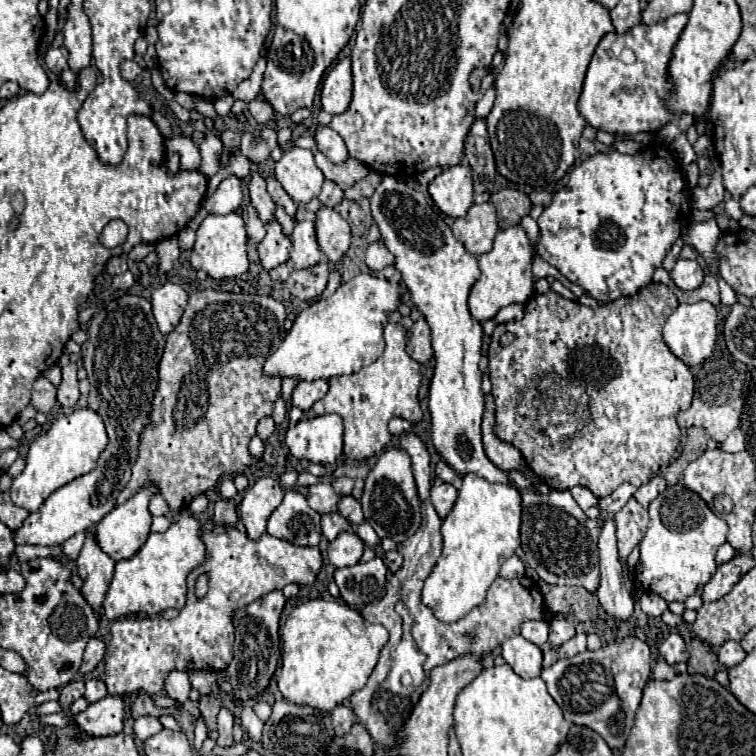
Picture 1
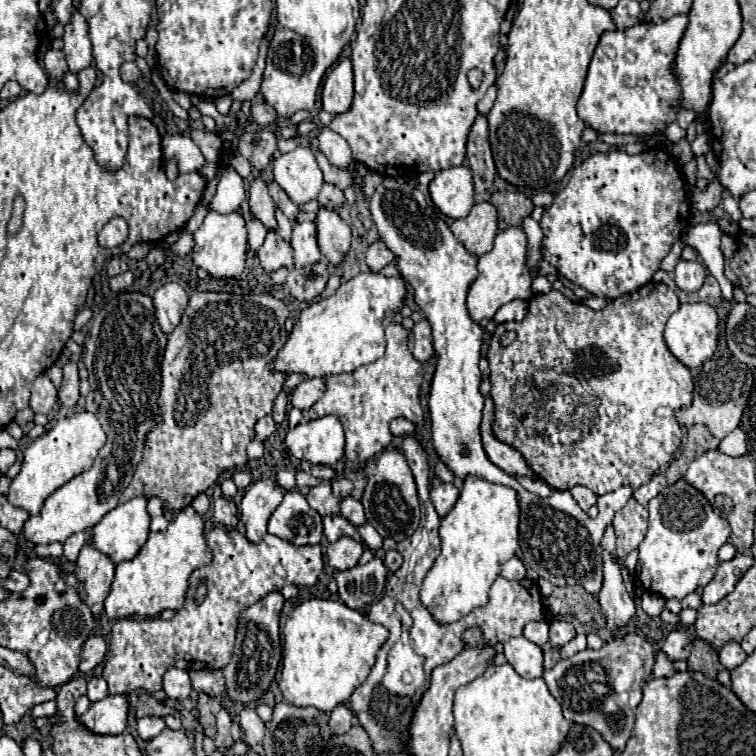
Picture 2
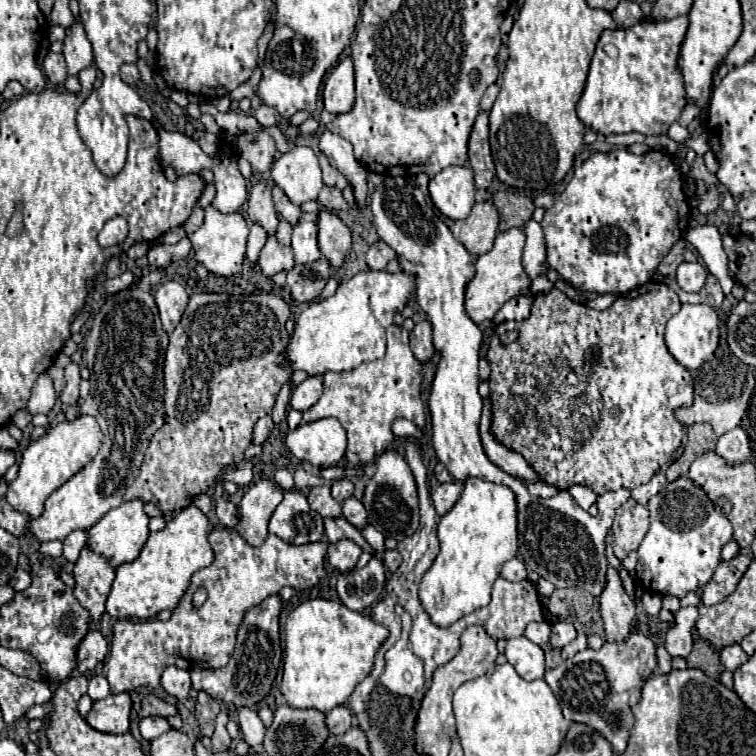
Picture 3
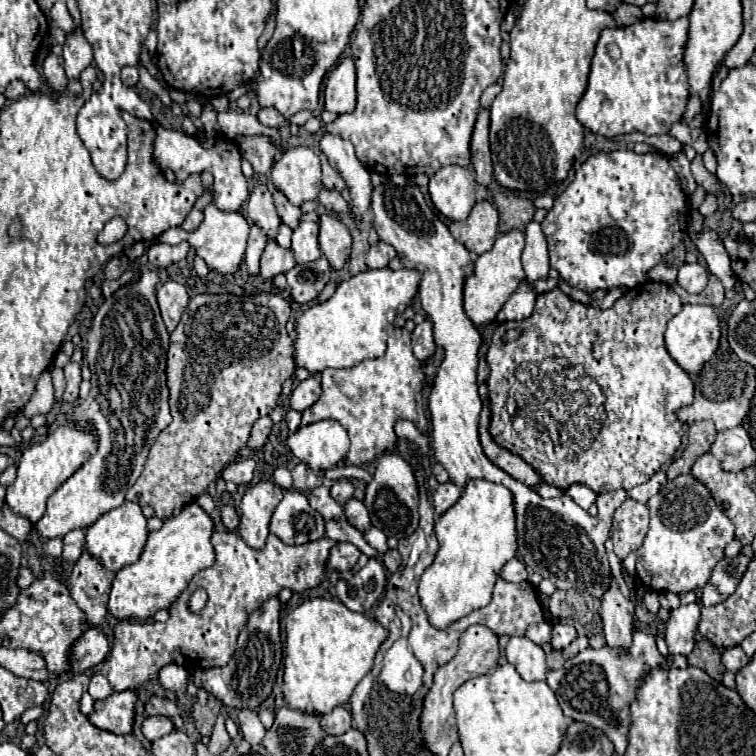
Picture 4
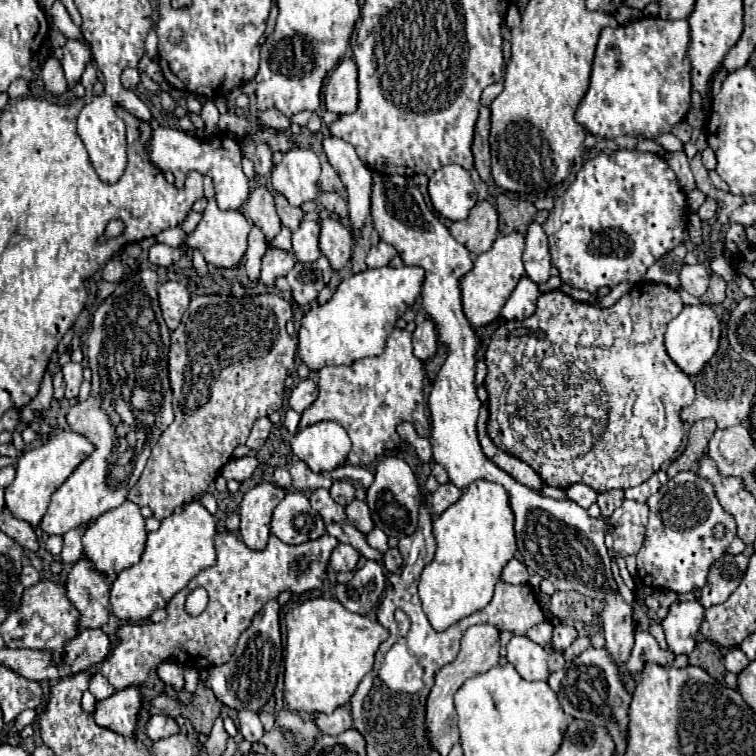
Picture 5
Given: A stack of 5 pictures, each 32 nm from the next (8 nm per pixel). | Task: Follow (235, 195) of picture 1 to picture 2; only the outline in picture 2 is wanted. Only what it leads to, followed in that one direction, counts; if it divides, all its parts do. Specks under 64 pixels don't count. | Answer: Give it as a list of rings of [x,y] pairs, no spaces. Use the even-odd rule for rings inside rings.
[[[220,164],[216,170],[216,176],[218,176],[218,188],[216,188],[216,196],[212,198],[208,208],[216,210],[220,214],[236,212],[242,206],[242,202],[246,200],[244,178],[228,164]]]

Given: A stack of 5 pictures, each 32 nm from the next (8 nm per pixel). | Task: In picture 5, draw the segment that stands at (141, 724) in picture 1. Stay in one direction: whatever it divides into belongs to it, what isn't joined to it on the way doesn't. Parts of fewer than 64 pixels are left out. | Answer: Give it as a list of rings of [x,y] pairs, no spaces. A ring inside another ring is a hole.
[[[152,716],[150,722],[146,724],[146,734],[154,742],[162,740],[162,738],[168,738],[168,736],[172,736],[176,732],[180,732],[180,728],[178,728],[178,724],[176,724],[176,720],[172,716]]]

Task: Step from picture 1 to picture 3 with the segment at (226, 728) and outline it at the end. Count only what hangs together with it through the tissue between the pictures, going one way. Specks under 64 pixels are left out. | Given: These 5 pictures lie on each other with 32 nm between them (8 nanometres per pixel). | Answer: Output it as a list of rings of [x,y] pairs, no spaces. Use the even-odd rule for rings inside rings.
[[[220,712],[218,718],[216,718],[216,730],[214,730],[214,736],[212,736],[212,754],[216,752],[224,752],[230,748],[230,734],[226,730],[226,722],[228,722],[228,714],[226,712]]]

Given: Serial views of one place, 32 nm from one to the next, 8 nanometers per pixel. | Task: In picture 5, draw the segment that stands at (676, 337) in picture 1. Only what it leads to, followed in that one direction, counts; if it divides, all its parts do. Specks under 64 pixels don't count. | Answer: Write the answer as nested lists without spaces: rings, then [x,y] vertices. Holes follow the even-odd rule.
[[[708,304],[684,306],[684,310],[668,324],[666,330],[666,352],[672,362],[688,376],[698,374],[704,364],[716,354],[720,342],[720,320]]]

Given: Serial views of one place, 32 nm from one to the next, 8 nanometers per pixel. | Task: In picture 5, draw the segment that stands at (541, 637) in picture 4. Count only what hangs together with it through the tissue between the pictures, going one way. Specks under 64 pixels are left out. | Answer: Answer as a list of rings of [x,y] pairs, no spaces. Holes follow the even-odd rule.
[[[542,622],[542,624],[536,624],[536,626],[532,626],[528,632],[526,632],[526,636],[532,640],[532,642],[536,642],[536,644],[540,644],[540,646],[546,646],[548,642],[552,642],[552,624],[550,622]]]

